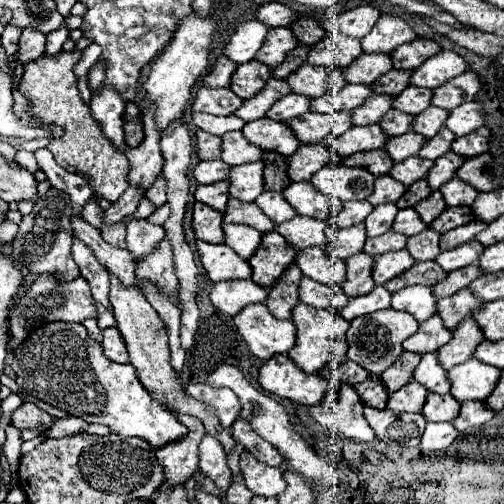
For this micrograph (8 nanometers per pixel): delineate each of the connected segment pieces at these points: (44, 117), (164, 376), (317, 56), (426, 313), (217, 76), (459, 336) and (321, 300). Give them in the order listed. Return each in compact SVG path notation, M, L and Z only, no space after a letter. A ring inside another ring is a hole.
M60 52L58 56L44 58L40 56L36 62L30 62L24 68L22 82L18 86L20 94L30 102L30 114L36 120L38 126L56 124L62 126L64 134L60 138L50 140L50 146L46 146L54 160L60 166L72 166L76 174L82 174L88 178L90 188L96 196L114 202L124 194L128 188L126 174L128 174L128 160L126 154L116 150L100 132L100 124L90 116L90 108L82 102L80 92L76 88L76 78L72 72L72 66L80 60L80 52Z
M110 278L112 282L112 288L110 288L110 302L114 306L114 318L116 318L116 326L126 342L126 348L128 348L128 354L130 354L130 364L136 368L136 374L138 374L138 380L140 384L150 392L150 396L166 406L170 412L176 412L176 414L188 414L188 416L196 416L204 428L206 428L206 434L212 434L220 440L220 444L224 446L224 452L230 454L234 452L234 446L236 442L230 438L230 432L224 430L214 414L214 410L190 396L184 394L180 382L178 382L178 376L176 372L172 370L170 366L170 348L168 348L168 334L164 332L164 322L160 320L158 312L150 306L150 302L144 298L144 294L140 290L136 290L134 286L132 288L124 288L118 278Z
M332 34L310 48L306 62L326 68L346 68L360 54L362 54L360 40L348 38L344 34Z
M406 286L392 294L392 308L412 314L418 322L436 314L436 296L430 286Z
M218 56L212 70L204 76L202 84L208 86L208 88L222 88L222 86L228 86L230 84L230 76L234 74L236 70L236 64L232 60L228 60L226 56Z
M466 318L464 322L460 322L460 326L456 326L452 330L452 342L448 342L446 346L442 346L438 350L440 366L444 366L444 370L450 370L456 364L466 362L468 358L472 358L472 352L476 350L476 346L482 340L484 340L484 336L482 336L480 328L476 326L476 322Z
M306 276L300 278L298 298L300 302L314 308L336 308L336 310L340 310L348 302L348 296L344 296L340 286L324 286Z

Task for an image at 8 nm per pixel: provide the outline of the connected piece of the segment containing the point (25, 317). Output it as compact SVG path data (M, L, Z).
M40 274L32 282L28 292L18 300L18 306L12 306L10 310L8 354L12 356L16 346L20 346L24 338L28 338L30 330L34 330L42 322L84 322L86 318L96 318L96 306L94 306L94 298L90 294L88 282L82 276L76 278L74 282L58 282L56 276L52 274Z

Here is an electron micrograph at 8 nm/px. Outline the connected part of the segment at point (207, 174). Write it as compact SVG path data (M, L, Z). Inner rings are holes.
M210 160L210 162L198 162L192 170L198 184L214 184L220 180L226 180L230 172L230 166L222 160Z

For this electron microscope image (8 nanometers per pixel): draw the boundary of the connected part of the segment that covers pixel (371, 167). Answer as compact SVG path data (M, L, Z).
M372 150L372 152L364 152L364 154L354 154L348 158L342 158L340 164L344 166L358 166L368 170L374 176L384 176L388 174L388 170L392 168L392 158L388 158L388 154L384 150Z

